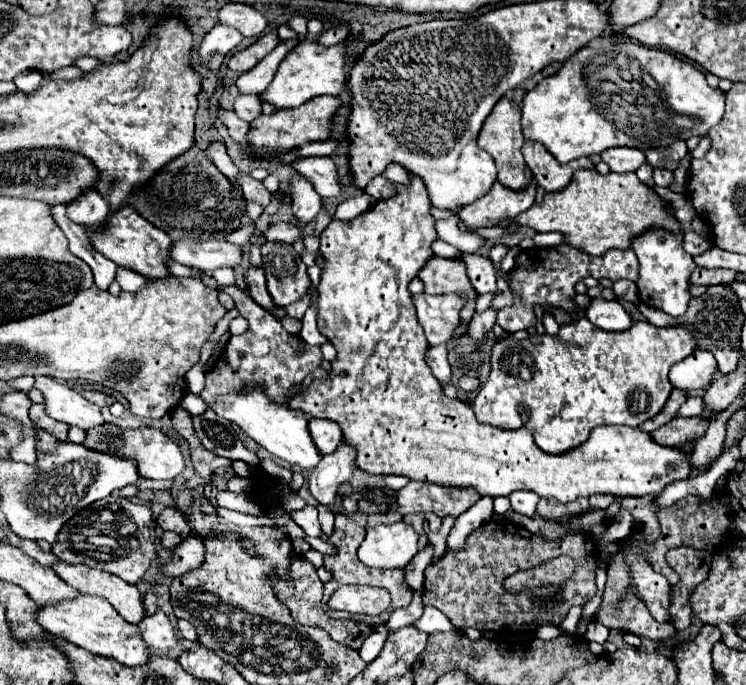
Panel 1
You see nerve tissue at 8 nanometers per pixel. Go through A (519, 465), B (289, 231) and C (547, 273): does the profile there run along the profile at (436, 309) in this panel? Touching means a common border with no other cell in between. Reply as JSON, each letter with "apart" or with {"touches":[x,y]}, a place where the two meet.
{"A":{"touches":[419,322]},"B":"apart","C":"apart"}

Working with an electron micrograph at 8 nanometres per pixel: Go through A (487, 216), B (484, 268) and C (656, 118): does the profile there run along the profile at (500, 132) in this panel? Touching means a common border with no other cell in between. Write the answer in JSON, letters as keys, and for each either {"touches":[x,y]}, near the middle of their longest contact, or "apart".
{"A":{"touches":[512,189]},"B":"apart","C":{"touches":[520,123]}}

